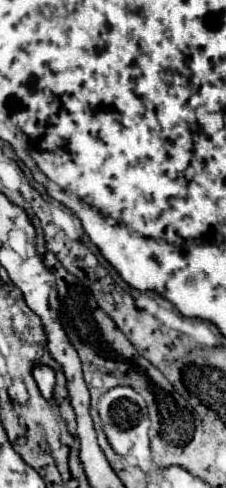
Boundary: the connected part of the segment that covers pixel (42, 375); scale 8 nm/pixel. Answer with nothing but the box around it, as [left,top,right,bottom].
[34,365,54,399]

